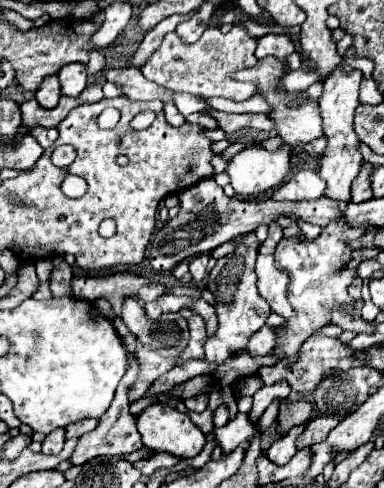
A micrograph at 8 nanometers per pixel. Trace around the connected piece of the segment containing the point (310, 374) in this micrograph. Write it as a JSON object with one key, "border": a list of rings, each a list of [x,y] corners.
{"border":[[[309,337],[301,349],[299,349],[299,359],[295,363],[287,363],[287,361],[279,361],[273,367],[261,367],[259,375],[263,379],[265,385],[271,385],[279,379],[287,379],[293,391],[301,391],[301,393],[313,393],[317,389],[317,383],[321,383],[323,377],[327,377],[327,371],[333,369],[345,369],[345,367],[353,367],[353,365],[361,365],[361,361],[353,359],[353,349],[349,349],[343,343],[337,343],[337,339],[333,337]]]}

